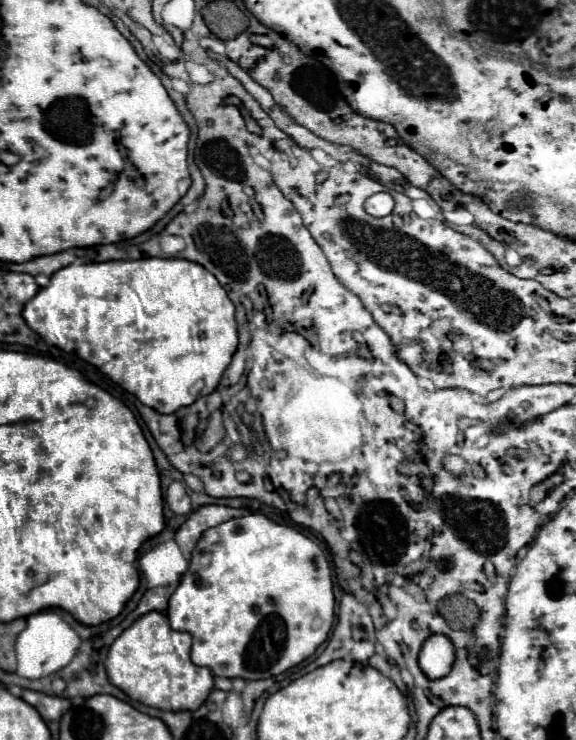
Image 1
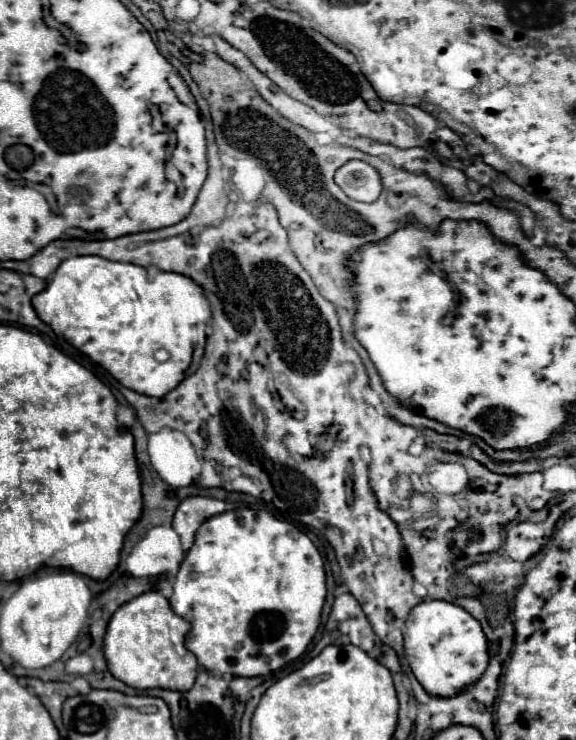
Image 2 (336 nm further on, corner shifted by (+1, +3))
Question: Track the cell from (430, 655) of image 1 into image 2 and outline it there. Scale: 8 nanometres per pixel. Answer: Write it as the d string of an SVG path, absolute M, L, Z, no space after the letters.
M427 600L417 604L405 624L405 656L415 678L433 696L453 696L477 680L489 662L487 638L481 624L457 604Z

